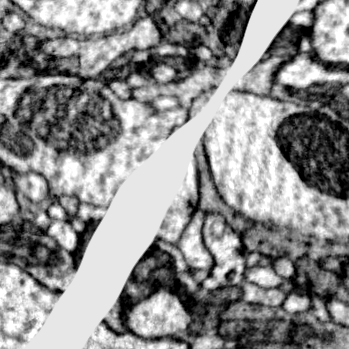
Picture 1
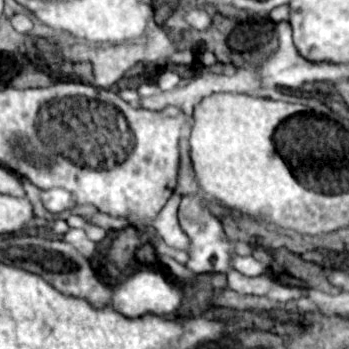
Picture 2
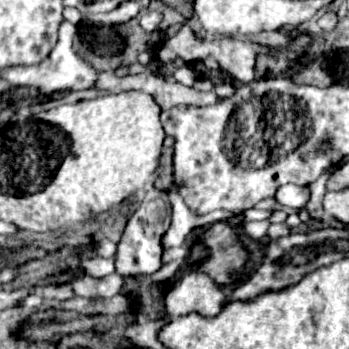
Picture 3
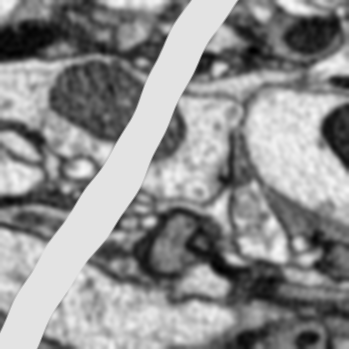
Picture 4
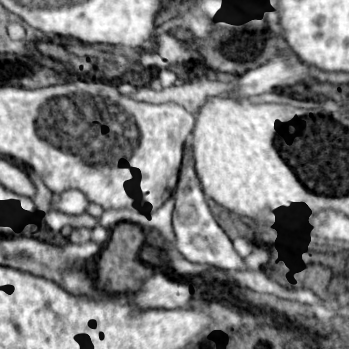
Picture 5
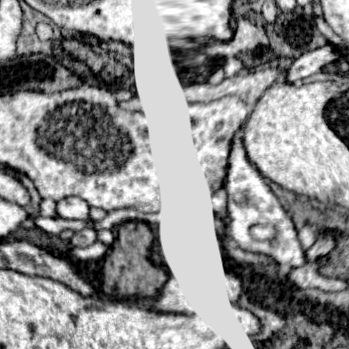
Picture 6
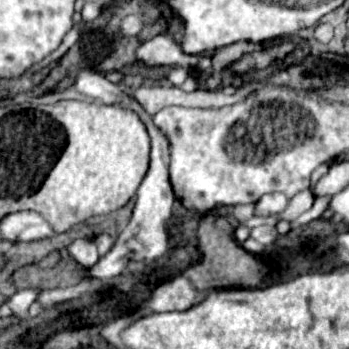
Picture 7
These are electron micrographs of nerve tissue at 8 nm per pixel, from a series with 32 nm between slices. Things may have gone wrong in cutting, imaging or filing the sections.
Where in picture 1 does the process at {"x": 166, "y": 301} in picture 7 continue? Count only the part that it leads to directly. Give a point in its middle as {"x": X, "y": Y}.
{"x": 160, "y": 314}

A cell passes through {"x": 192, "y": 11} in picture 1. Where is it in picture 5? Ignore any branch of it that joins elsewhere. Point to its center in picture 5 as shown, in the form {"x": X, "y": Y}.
{"x": 201, "y": 27}

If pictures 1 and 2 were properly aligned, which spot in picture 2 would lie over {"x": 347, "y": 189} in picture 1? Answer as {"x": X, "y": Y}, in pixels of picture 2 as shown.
{"x": 335, "y": 186}

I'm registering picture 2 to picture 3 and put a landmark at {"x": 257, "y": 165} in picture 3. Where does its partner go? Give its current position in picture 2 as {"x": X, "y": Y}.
{"x": 95, "y": 166}

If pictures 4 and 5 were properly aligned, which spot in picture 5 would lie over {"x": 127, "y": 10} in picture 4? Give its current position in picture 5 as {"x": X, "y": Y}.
{"x": 105, "y": 42}

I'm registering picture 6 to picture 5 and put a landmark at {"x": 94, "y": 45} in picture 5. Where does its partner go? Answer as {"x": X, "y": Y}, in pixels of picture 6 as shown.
{"x": 108, "y": 43}

